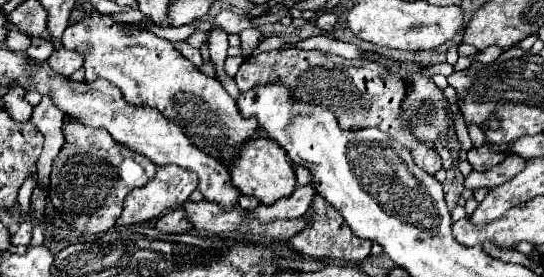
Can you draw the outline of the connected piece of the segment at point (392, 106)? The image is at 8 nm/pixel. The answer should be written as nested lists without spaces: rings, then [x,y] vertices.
[[[284,49],[284,51],[268,51],[244,61],[236,73],[236,83],[240,91],[250,91],[258,85],[268,83],[284,83],[296,101],[314,103],[322,109],[330,109],[336,113],[336,119],[342,129],[364,129],[376,127],[390,135],[394,141],[402,143],[410,155],[414,157],[416,165],[426,173],[434,175],[442,169],[440,155],[430,149],[414,143],[414,137],[406,131],[404,123],[398,123],[398,109],[402,103],[402,95],[406,95],[406,87],[400,75],[392,71],[384,71],[378,63],[364,61],[364,59],[344,59],[338,55],[322,53],[322,51],[302,51],[302,49]]]

